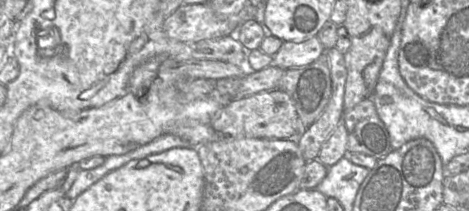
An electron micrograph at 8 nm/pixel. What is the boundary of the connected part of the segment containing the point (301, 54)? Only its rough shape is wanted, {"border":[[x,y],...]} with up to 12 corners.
{"border":[[316,36],[284,41],[272,65],[284,70],[314,62],[325,48]]}

